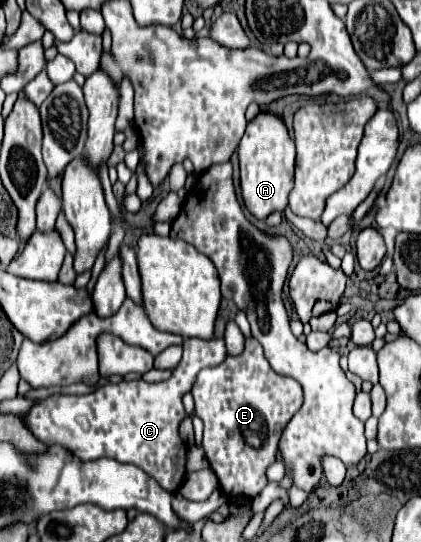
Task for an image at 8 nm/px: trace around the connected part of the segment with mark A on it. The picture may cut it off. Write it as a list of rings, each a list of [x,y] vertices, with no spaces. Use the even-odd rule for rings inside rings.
[[[260,113],[248,123],[244,137],[238,143],[240,163],[240,189],[246,209],[256,219],[266,219],[274,211],[284,211],[288,205],[288,193],[294,187],[294,141],[288,135],[280,117]]]

